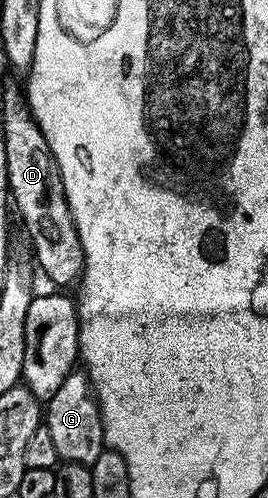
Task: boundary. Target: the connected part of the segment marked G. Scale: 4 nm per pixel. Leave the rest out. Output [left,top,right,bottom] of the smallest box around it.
[45,371,105,466]

